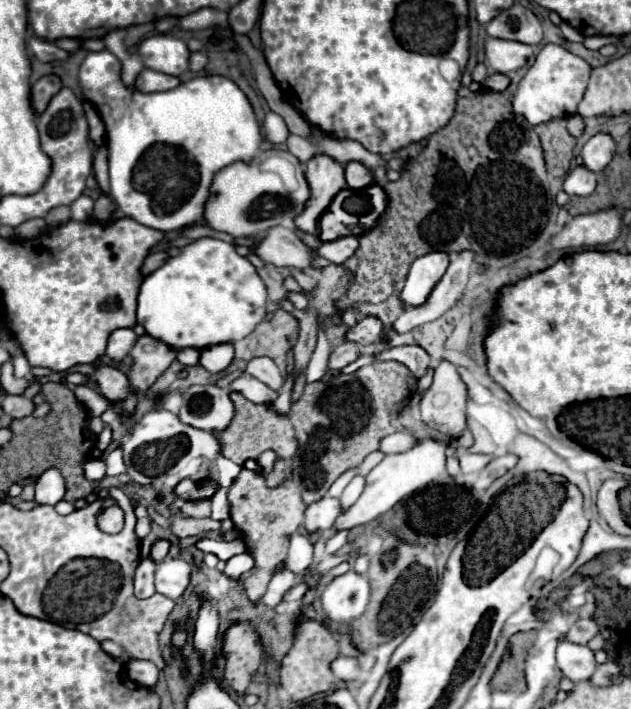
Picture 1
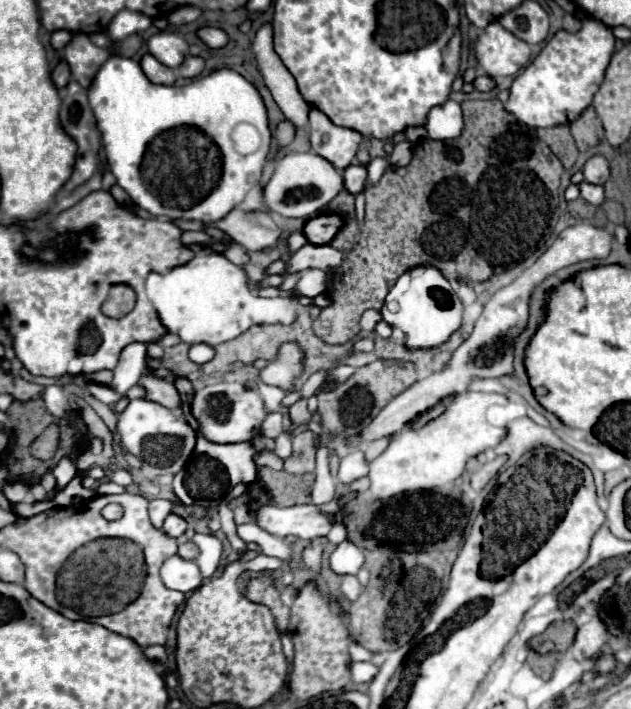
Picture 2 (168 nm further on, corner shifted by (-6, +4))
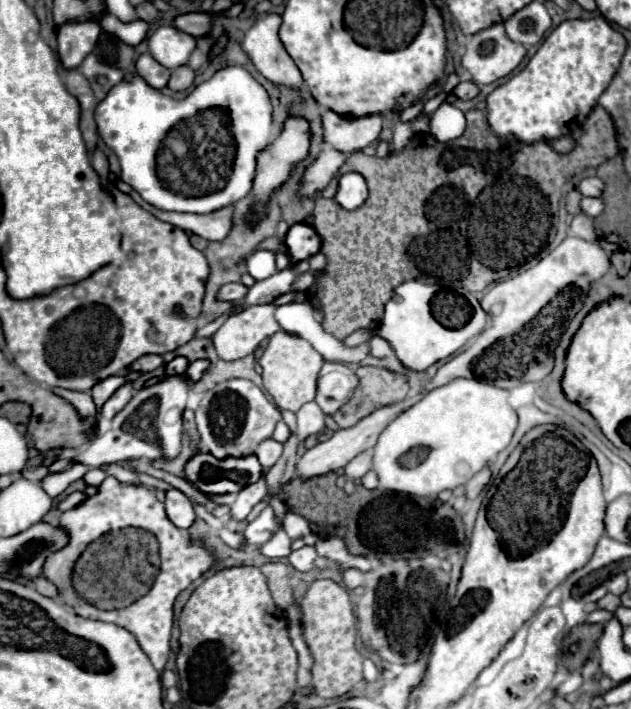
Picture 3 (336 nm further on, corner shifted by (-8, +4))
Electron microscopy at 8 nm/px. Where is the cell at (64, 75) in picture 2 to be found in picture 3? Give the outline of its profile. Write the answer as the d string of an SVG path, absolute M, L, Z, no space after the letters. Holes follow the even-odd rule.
M96 19L88 21L66 21L58 29L58 55L66 69L78 67L88 53L92 53L100 37L100 23Z

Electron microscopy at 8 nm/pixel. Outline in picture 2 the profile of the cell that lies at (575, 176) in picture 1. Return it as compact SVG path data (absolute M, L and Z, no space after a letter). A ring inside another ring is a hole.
M582 181L582 183L578 183L578 189L580 189L580 195L592 205L600 205L604 201L602 185L586 185L586 181Z

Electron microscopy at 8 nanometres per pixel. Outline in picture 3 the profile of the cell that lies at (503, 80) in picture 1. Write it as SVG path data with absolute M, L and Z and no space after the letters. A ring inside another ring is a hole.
M462 81L462 83L458 83L458 85L456 85L454 95L456 95L458 99L468 101L468 99L474 99L474 97L478 95L478 87L476 87L472 81Z

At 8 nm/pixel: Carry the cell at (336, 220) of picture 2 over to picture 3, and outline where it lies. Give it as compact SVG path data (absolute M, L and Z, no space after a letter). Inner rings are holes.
M296 223L296 225L292 225L288 229L284 245L286 245L286 251L290 255L290 263L292 261L304 261L310 255L318 253L318 249L320 249L320 237L306 223Z

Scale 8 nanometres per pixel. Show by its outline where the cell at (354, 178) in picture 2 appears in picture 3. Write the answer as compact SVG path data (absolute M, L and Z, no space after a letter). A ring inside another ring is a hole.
M346 173L340 177L338 193L334 197L340 207L344 207L346 211L354 211L364 205L366 197L368 197L368 187L366 187L366 181L362 175Z

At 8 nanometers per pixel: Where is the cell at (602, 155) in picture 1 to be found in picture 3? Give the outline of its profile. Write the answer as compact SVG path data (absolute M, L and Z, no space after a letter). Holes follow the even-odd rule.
M586 177L580 181L578 185L578 191L584 195L584 197L600 197L602 195L602 189L604 189L604 183L602 179L598 177Z

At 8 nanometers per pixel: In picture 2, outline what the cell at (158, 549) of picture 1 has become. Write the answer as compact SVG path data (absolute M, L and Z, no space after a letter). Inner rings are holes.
M170 513L170 515L166 517L166 521L164 521L162 531L164 531L168 537L178 539L178 537L182 537L182 535L186 533L186 527L188 527L188 523L186 523L182 517L178 517L178 515Z

